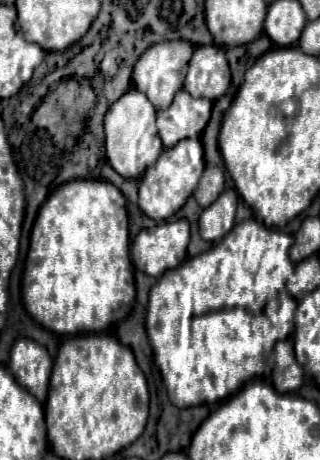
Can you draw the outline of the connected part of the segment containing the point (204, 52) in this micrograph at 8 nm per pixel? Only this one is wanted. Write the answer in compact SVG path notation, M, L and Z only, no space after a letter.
M198 46L190 60L184 90L192 98L218 100L230 86L230 66L220 46Z

